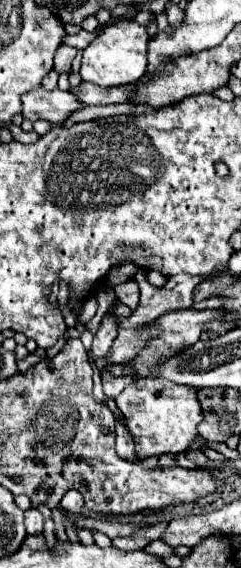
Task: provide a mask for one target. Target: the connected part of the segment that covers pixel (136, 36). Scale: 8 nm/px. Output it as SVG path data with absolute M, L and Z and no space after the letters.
M115 22L109 24L85 50L83 50L83 60L81 60L81 78L83 82L91 82L97 86L123 86L137 82L147 66L147 42L149 34L145 32L143 26L137 22Z

